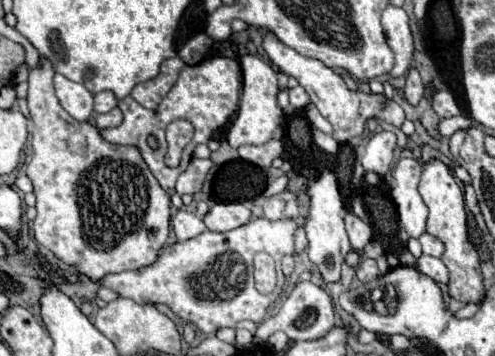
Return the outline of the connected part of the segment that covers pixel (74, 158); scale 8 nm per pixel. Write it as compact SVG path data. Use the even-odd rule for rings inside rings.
M41 62L37 68L29 70L27 104L33 122L33 158L27 164L25 174L33 182L33 194L37 198L37 216L33 220L33 234L37 244L51 250L61 262L75 266L79 274L91 278L93 282L101 280L105 274L137 270L141 266L153 264L169 236L169 194L153 178L139 150L133 150L133 146L117 146L105 142L99 130L89 122L67 120L71 116L61 108L55 96L53 74L55 70L53 66L49 66L49 62Z

